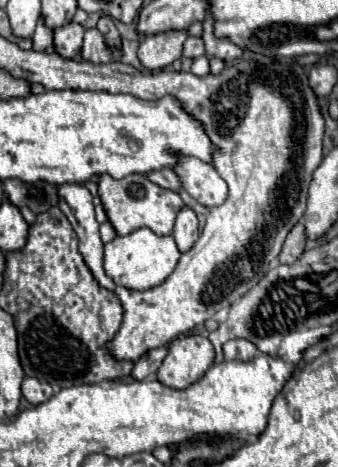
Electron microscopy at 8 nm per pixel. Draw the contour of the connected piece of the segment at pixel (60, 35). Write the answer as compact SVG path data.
M70 22L64 28L56 28L54 30L56 54L64 58L72 58L82 48L82 36L84 36L84 28L78 22Z

